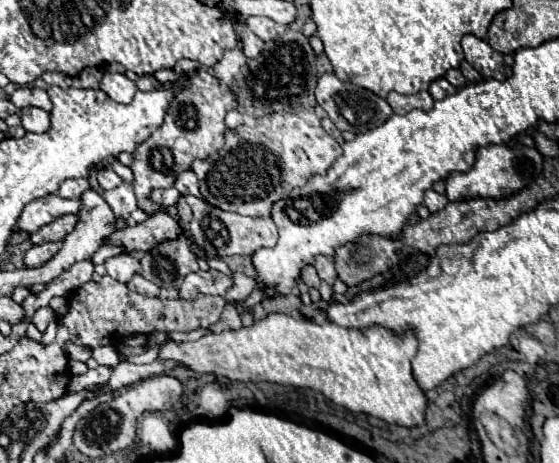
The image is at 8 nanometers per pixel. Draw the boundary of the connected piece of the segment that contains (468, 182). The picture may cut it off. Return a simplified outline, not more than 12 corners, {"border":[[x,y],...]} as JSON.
{"border":[[485,146],[445,180],[449,202],[501,200],[525,186],[515,150]]}

